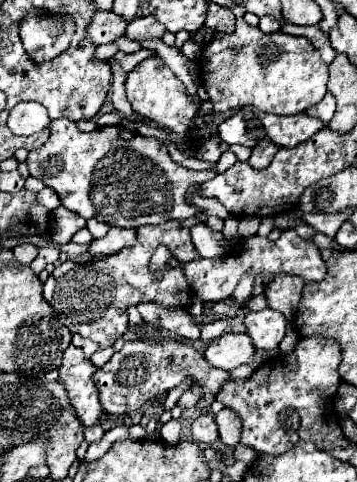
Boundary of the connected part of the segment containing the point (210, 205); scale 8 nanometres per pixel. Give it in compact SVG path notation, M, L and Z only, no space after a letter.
M197 191L193 193L193 205L195 205L195 207L201 207L205 215L215 215L215 217L219 217L219 219L227 219L227 217L231 217L231 215L227 213L227 209L223 209L223 205L219 205L219 201L201 197Z

